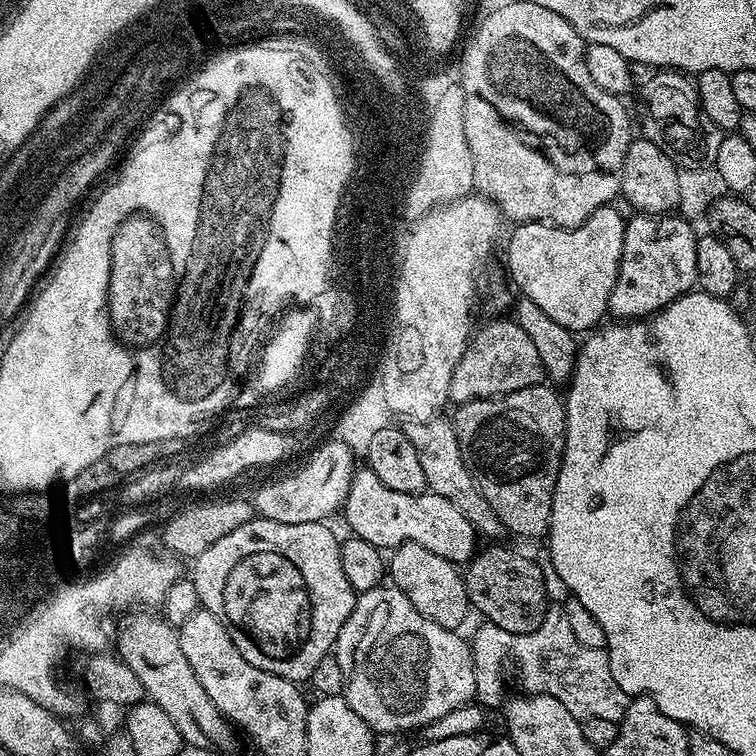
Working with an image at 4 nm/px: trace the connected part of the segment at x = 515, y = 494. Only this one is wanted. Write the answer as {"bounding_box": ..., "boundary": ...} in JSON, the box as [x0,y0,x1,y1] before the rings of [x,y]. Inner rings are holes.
{"bounding_box":[451,382,568,537],"boundary":[[[544,382],[516,386],[505,391],[508,392],[505,396],[496,396],[493,400],[481,398],[461,404],[455,409],[456,416],[451,417],[462,458],[478,490],[486,502],[490,502],[505,529],[516,536],[543,537],[552,517],[554,486],[558,482],[558,470],[564,457],[564,438],[568,434],[566,404],[561,393],[559,396],[555,391],[559,392]]]}

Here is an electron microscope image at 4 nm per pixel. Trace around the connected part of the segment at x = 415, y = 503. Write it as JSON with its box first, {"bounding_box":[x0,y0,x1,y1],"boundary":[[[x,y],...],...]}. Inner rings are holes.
{"bounding_box":[342,470,478,566],"boundary":[[[374,470],[356,476],[350,485],[350,499],[342,509],[343,516],[351,535],[381,550],[394,550],[399,544],[417,544],[426,546],[433,554],[442,554],[442,558],[457,566],[467,565],[478,551],[476,528],[454,502],[446,502],[446,498],[427,490],[417,496],[390,490],[390,486],[378,482]]]}

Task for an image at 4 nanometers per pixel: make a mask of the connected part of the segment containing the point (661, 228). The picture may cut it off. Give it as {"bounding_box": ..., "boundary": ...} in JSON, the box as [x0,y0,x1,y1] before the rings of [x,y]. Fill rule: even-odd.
{"bounding_box":[608,214,698,318],"boundary":[[[636,214],[624,226],[618,278],[608,311],[616,318],[647,318],[697,287],[698,254],[695,232],[677,214]]]}

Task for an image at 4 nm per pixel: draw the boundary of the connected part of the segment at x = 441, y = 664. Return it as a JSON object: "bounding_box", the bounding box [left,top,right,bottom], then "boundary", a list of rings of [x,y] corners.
{"bounding_box":[334,586,476,734],"boundary":[[[381,586],[359,593],[334,649],[338,666],[344,668],[342,695],[350,710],[354,710],[373,733],[399,734],[411,728],[421,730],[435,719],[469,703],[476,695],[474,658],[471,643],[460,635],[459,631],[438,626],[438,622],[430,622],[430,618],[418,614],[418,610],[410,606],[410,598],[395,586]]]}

